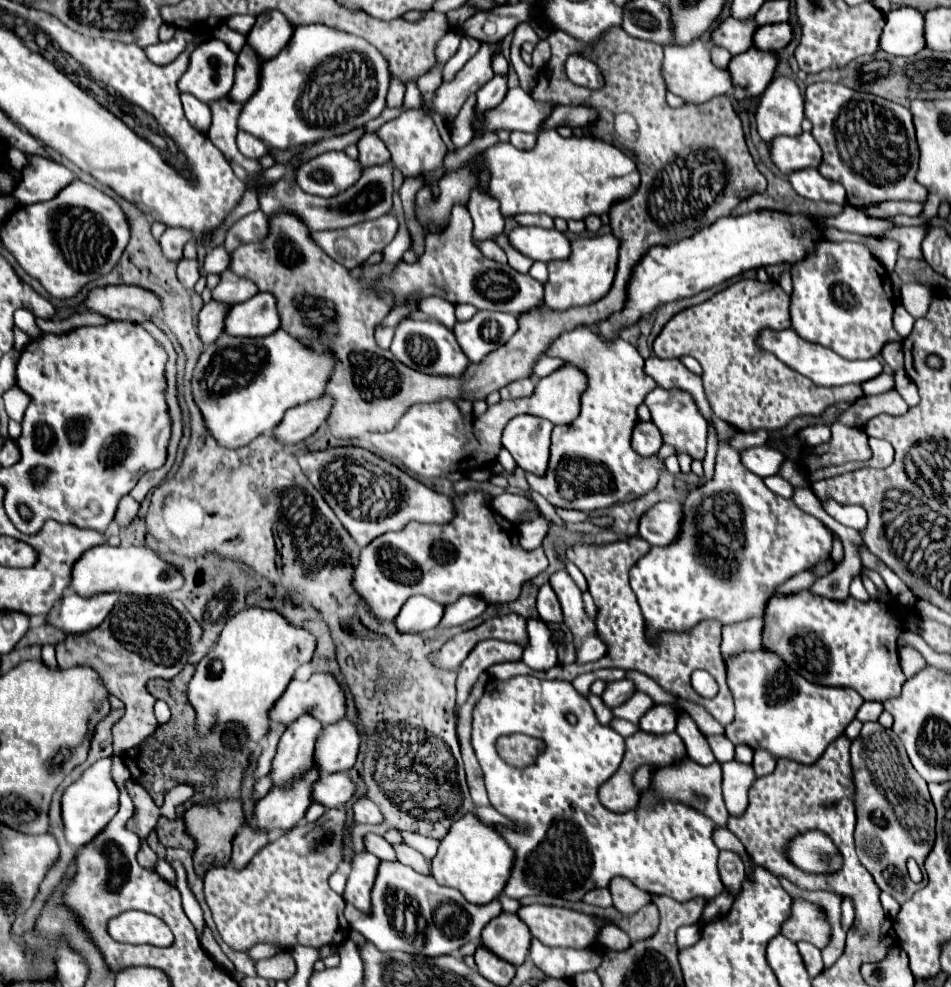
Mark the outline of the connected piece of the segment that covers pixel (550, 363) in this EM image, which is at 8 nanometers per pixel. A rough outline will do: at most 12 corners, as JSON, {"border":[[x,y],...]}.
{"border":[[540,356],[532,370],[532,380],[558,370],[564,360]]}

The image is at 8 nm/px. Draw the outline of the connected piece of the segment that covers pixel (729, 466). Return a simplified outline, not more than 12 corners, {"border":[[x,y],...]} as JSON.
{"border":[[646,360],[718,430],[714,478],[630,570],[646,640],[762,616],[834,532],[726,446],[702,378]]}

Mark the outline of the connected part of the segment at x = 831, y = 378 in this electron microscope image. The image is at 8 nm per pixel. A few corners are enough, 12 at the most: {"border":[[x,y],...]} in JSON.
{"border":[[760,330],[758,348],[816,386],[862,384],[882,362],[846,360],[794,330]]}

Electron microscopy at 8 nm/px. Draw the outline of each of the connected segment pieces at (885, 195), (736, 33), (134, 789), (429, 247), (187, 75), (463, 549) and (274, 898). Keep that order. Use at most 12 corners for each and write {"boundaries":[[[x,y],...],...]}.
{"boundaries":[[[806,88],[818,172],[850,206],[926,202],[908,108]],[[726,18],[710,40],[736,56],[752,46],[754,20]],[[128,782],[136,808],[128,828],[144,840],[160,808],[140,784]],[[454,206],[418,262],[374,282],[392,308],[428,296],[478,310],[528,312],[544,286],[488,260]],[[210,38],[192,52],[178,88],[206,104],[234,84],[236,54]],[[484,490],[446,524],[360,550],[352,590],[384,622],[422,594],[514,602],[546,570]],[[346,810],[294,826],[204,896],[236,952],[340,944]]]}

